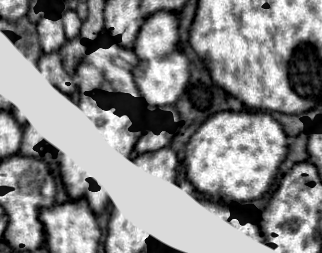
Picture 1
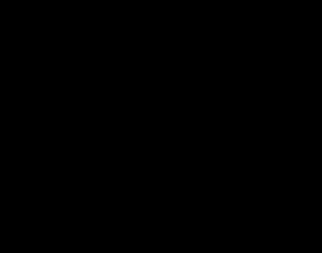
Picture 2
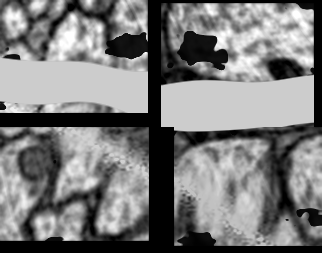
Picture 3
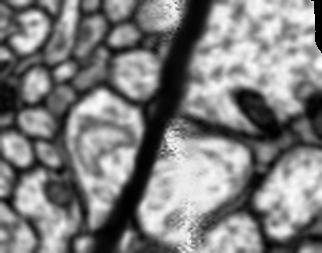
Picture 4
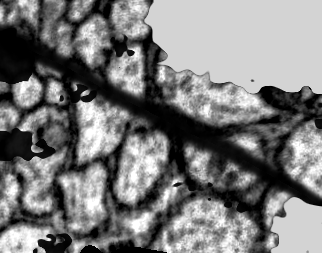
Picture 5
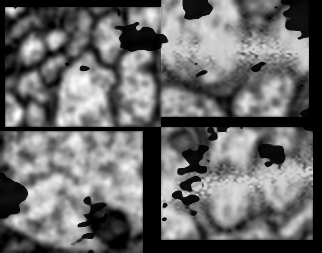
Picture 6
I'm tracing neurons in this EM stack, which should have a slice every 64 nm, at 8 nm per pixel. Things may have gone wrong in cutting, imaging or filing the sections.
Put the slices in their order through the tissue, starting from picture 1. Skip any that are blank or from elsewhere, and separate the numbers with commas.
1, 6, 5, 3, 4

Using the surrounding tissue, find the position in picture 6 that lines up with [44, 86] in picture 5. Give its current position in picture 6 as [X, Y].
[25, 114]

